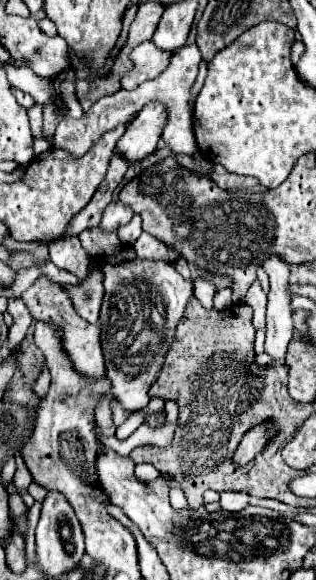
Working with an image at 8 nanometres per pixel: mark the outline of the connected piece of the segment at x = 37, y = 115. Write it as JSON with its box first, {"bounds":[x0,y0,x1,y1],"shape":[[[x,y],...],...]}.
{"bounds":[27,103,45,137],"shape":[[[35,103],[31,109],[27,109],[27,115],[29,115],[29,121],[31,121],[31,131],[33,131],[33,137],[41,137],[41,123],[43,123],[43,107],[45,105],[39,105]]]}

